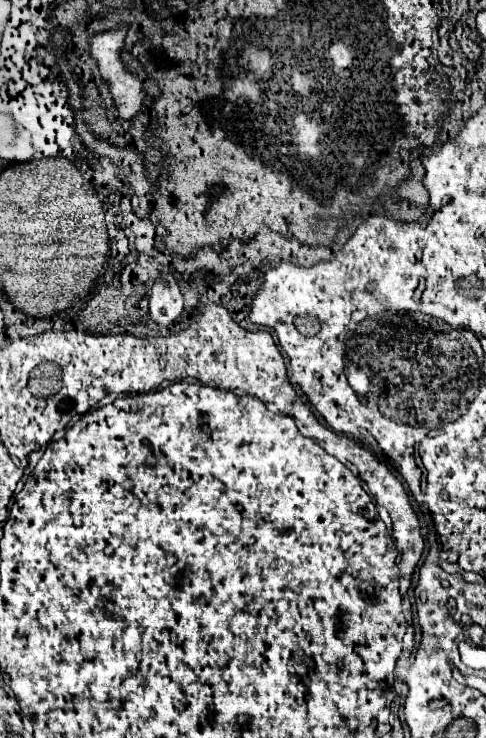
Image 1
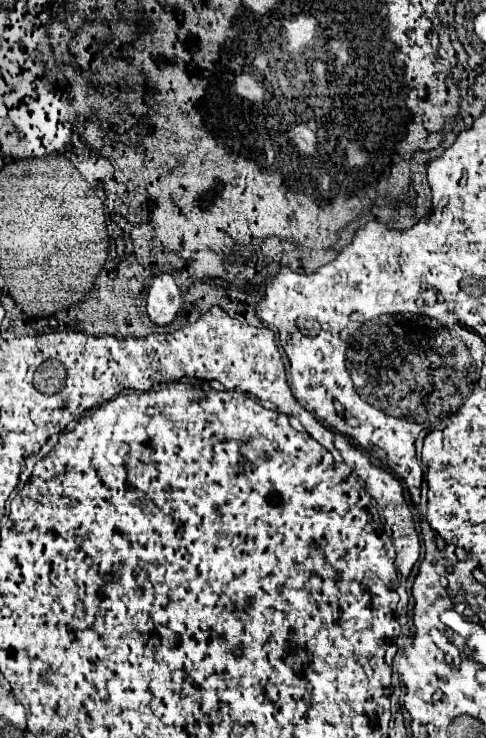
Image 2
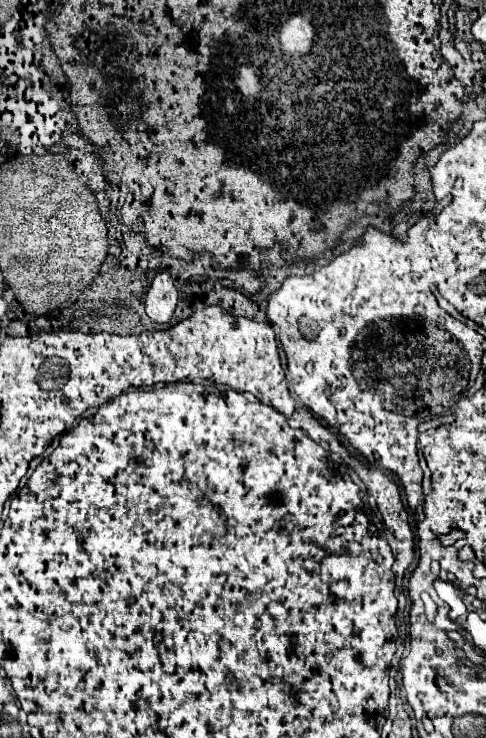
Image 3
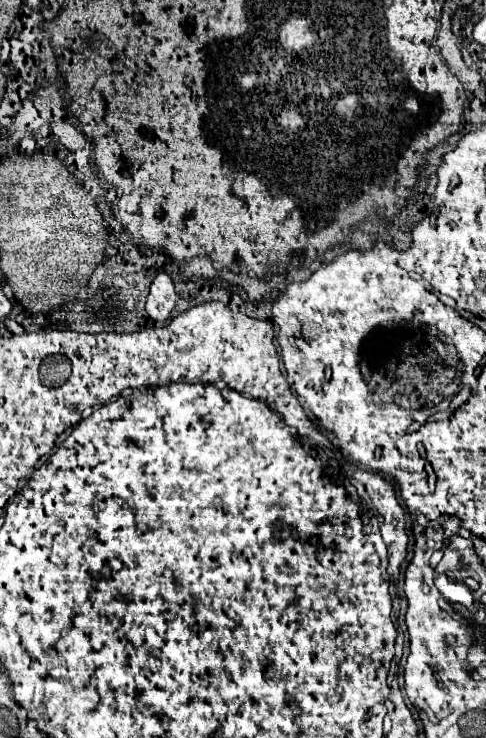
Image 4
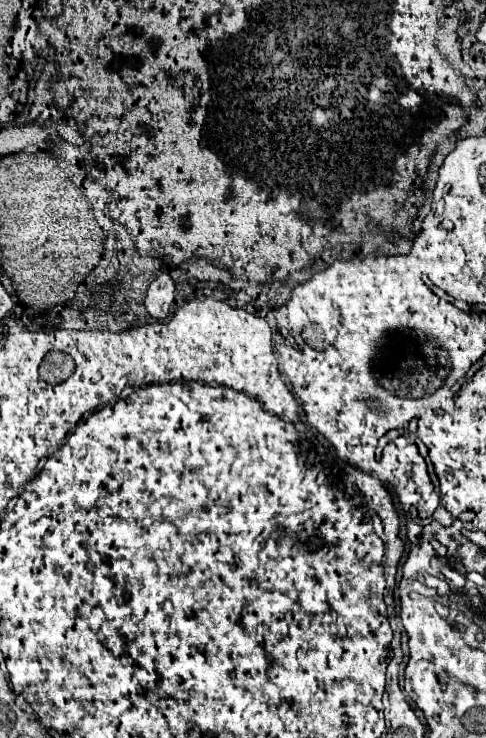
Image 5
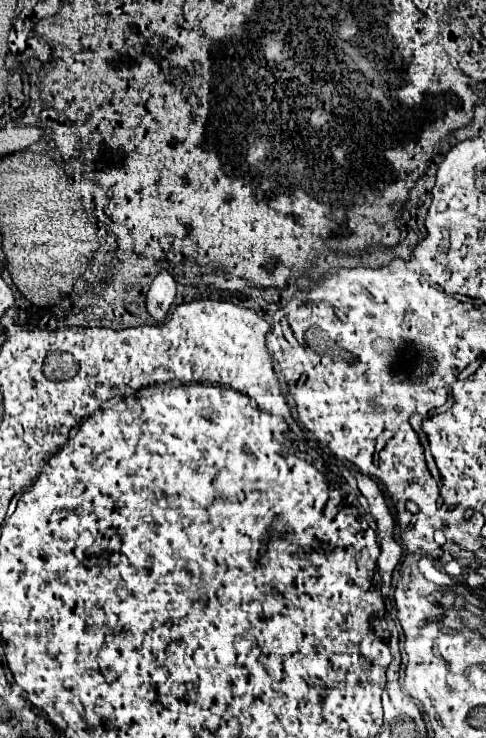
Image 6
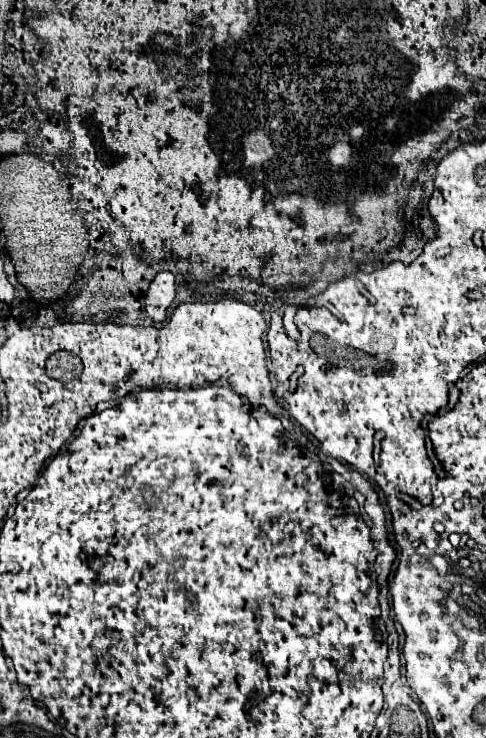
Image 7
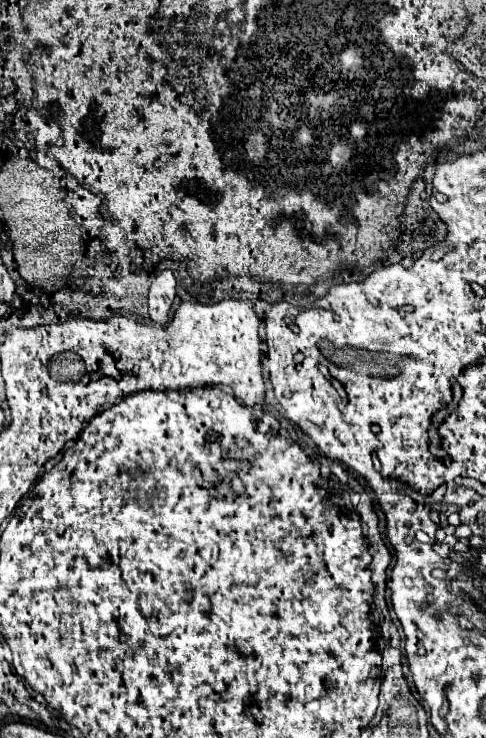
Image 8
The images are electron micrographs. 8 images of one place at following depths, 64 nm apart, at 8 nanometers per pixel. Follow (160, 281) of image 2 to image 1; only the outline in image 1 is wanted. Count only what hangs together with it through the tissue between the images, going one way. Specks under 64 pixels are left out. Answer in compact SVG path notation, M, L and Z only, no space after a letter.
M172 274L156 278L150 290L150 316L154 322L168 326L182 314L182 292Z

